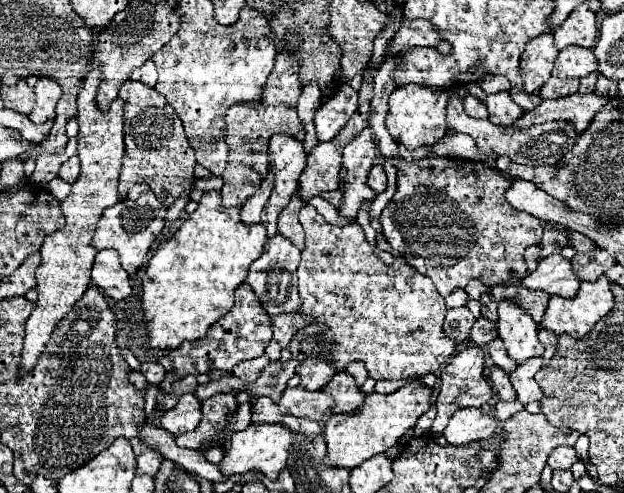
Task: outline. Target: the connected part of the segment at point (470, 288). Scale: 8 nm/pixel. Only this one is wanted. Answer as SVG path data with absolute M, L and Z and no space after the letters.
M472 280L472 282L466 286L468 296L474 298L474 300L478 300L480 294L484 294L484 292L488 292L488 290L490 290L490 286L488 286L488 284L482 284L480 280Z

